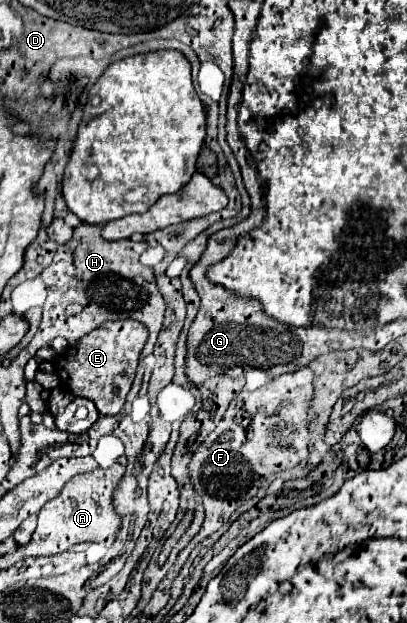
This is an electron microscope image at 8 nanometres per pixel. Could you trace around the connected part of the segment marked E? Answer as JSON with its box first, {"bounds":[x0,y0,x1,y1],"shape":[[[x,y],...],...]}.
{"bounds":[56,318,148,416],"shape":[[[130,318],[106,322],[94,328],[90,334],[82,336],[82,340],[70,346],[68,352],[56,356],[60,382],[72,394],[92,400],[102,416],[118,414],[132,386],[136,366],[138,366],[138,356],[146,344],[146,338],[148,338],[146,326]]]}

